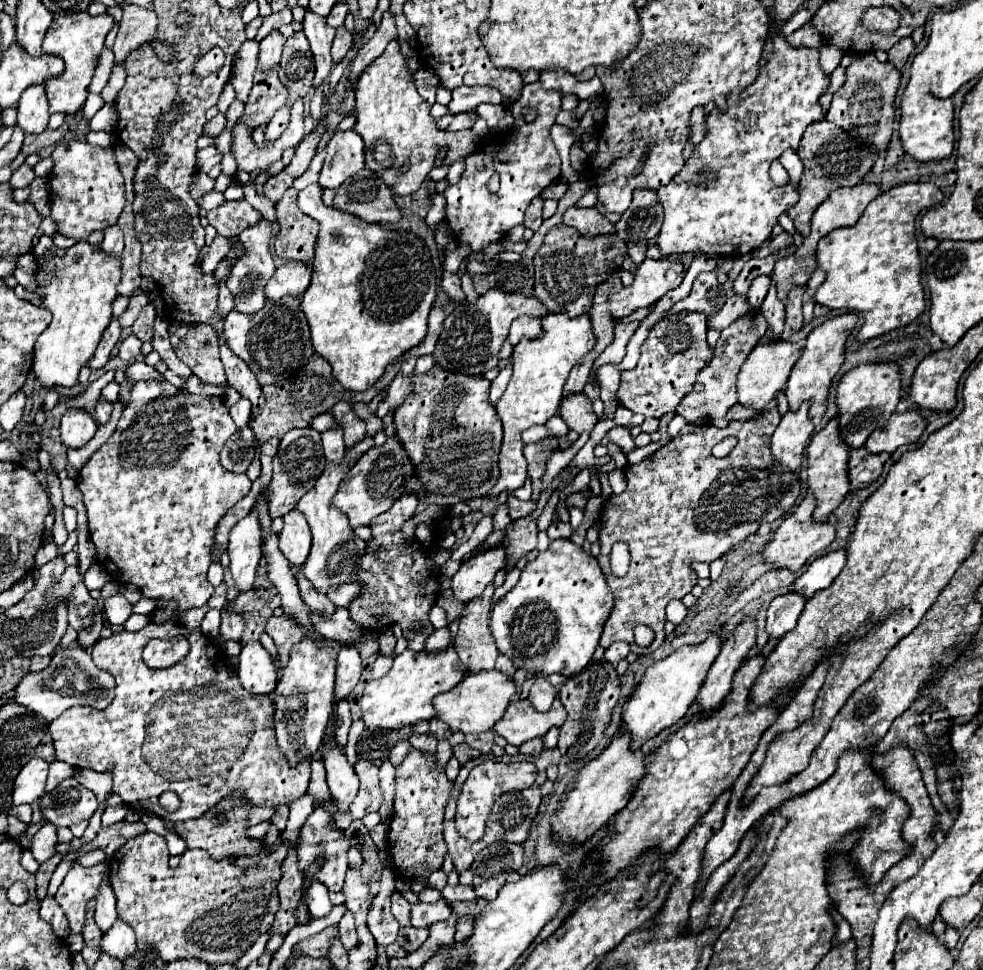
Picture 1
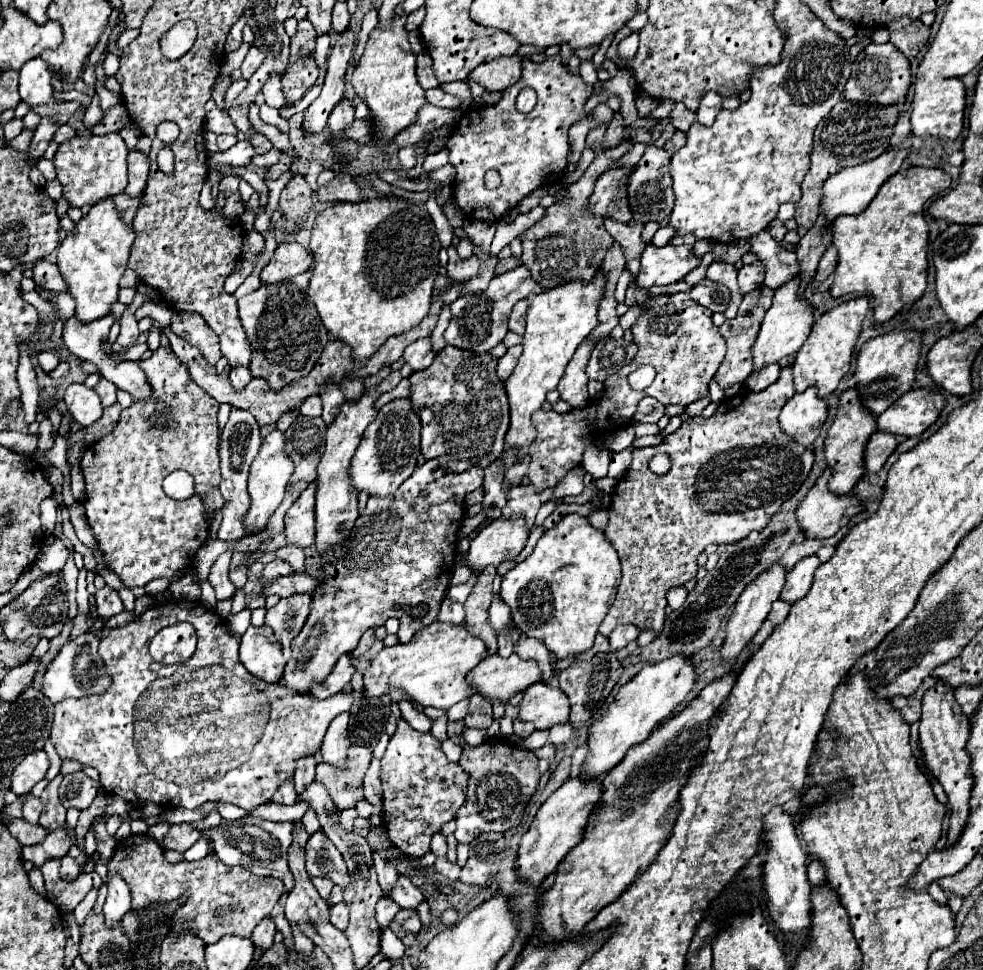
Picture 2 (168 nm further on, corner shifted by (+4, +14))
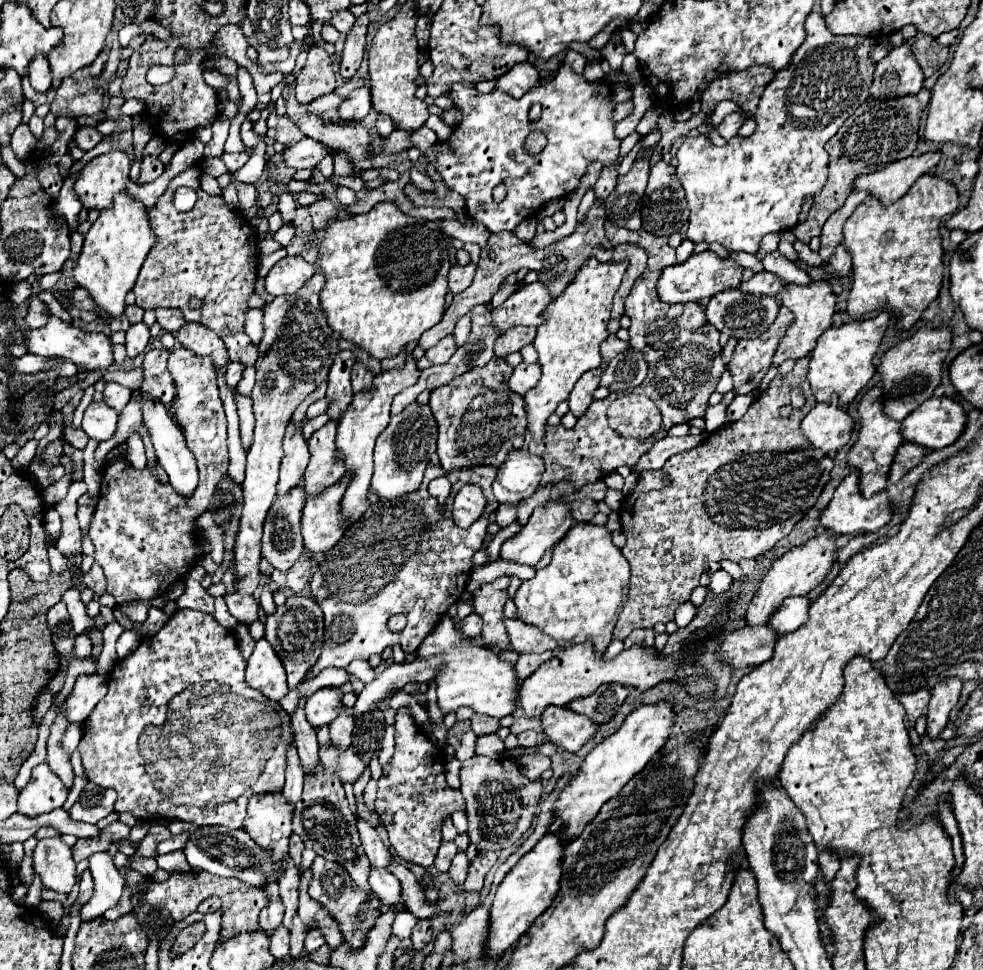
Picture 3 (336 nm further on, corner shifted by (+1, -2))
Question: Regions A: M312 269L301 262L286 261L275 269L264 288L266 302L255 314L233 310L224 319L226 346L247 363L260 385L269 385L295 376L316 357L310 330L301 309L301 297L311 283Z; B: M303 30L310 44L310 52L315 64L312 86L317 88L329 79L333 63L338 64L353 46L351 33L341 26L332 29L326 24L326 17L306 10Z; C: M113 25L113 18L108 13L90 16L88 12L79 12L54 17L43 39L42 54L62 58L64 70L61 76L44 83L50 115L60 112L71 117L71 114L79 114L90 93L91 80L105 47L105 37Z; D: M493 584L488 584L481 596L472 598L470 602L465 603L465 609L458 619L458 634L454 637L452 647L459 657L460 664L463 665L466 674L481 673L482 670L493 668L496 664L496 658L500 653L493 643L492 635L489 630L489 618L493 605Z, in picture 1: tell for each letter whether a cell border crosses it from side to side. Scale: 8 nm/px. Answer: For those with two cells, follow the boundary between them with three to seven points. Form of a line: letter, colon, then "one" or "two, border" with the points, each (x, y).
A: two, border (300, 298), (298, 296), (285, 296), (275, 300), (266, 299)
B: two, border (336, 29), (329, 49), (329, 55), (333, 62)
C: one
D: one

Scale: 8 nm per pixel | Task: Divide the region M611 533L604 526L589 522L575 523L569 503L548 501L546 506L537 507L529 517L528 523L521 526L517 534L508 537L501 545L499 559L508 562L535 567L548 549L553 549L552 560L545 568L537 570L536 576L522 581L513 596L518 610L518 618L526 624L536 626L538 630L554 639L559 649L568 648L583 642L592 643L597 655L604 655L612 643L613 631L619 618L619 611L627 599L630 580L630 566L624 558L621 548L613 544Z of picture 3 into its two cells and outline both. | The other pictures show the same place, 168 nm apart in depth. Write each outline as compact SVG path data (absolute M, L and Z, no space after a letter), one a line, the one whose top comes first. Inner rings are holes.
M548 501L546 506L537 507L529 517L528 523L521 526L517 534L508 537L501 545L499 559L508 562L525 564L528 567L535 567L538 561L543 558L543 554L551 549L557 542L564 538L568 530L575 525L569 503L554 503Z
M589 522L575 523L564 538L552 547L552 560L548 566L537 570L536 576L530 580L522 581L513 596L518 618L551 636L559 649L587 642L593 644L597 655L604 655L608 645L612 643L619 611L627 599L631 573L621 548L613 544L610 535L604 526L596 526Z

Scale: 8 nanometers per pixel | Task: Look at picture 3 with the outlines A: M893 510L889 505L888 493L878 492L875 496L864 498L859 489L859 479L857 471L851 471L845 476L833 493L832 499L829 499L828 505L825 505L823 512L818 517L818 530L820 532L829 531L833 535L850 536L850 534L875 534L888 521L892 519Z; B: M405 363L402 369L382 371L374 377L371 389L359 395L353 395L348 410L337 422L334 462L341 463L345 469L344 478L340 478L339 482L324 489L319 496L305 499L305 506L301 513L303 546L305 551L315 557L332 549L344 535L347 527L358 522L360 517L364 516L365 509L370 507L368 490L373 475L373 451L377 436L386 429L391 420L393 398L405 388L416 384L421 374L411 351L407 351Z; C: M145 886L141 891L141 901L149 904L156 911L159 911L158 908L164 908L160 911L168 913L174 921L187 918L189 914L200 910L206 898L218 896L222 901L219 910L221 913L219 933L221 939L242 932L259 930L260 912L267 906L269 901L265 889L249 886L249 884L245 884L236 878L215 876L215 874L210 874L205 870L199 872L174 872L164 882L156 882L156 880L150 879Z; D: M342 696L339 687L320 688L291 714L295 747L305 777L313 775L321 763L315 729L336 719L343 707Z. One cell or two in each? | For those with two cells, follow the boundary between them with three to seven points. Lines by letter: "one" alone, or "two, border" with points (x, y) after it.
A: one
B: two, border (344, 478), (348, 481), (339, 502), (339, 513), (347, 526)
C: one
D: two, border (304, 702), (304, 717), (314, 729)

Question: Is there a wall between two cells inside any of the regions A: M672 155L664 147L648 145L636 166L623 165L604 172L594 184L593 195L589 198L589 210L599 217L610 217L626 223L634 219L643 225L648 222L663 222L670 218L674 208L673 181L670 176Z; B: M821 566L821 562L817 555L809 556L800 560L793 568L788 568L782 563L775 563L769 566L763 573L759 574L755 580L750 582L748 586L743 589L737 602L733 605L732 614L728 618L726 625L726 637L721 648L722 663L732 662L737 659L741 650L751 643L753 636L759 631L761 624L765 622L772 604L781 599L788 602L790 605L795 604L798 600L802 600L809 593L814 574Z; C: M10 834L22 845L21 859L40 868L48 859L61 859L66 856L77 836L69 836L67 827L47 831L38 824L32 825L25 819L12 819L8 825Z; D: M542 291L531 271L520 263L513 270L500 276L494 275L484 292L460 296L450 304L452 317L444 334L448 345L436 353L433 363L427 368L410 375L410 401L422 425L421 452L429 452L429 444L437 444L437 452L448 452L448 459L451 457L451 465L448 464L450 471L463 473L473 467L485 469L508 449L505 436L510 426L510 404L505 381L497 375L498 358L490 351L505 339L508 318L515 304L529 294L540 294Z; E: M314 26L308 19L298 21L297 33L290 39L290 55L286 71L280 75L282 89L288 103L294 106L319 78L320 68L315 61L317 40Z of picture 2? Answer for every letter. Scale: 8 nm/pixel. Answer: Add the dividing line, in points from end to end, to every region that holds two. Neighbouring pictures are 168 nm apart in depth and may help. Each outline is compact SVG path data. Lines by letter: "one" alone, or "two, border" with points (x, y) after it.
A: two, border (636, 166), (627, 180), (627, 200), (632, 218)
B: two, border (789, 568), (784, 585), (780, 591), (780, 598)
C: two, border (48, 831), (38, 842), (22, 846)
D: two, border (448, 345), (473, 352), (489, 352)
E: one

